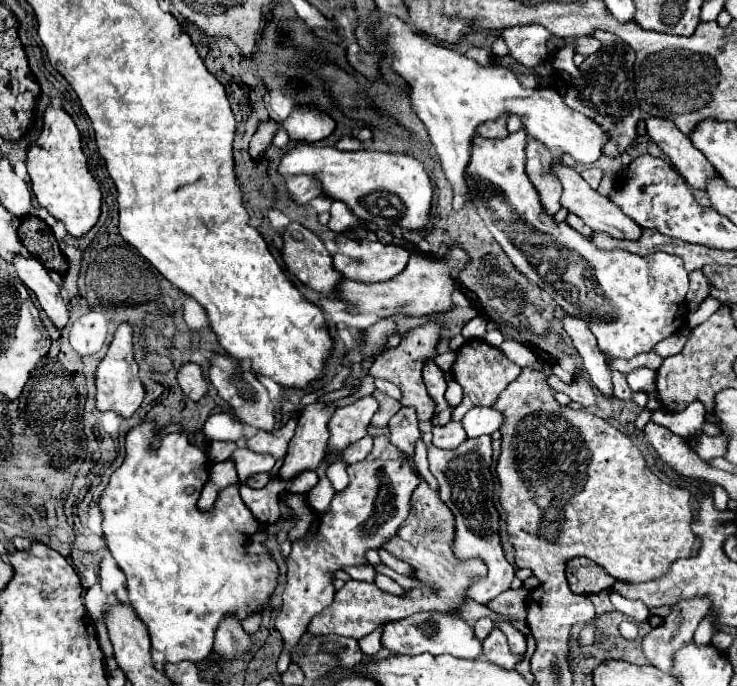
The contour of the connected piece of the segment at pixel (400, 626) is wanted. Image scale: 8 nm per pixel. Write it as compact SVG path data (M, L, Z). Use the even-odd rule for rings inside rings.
M416 613L392 623L384 625L382 631L382 647L398 653L398 655L420 655L420 653L432 653L432 655L454 655L454 657L462 657L462 659L476 659L482 651L482 643L476 639L474 631L470 629L470 625L456 617L456 615L438 615L438 613Z

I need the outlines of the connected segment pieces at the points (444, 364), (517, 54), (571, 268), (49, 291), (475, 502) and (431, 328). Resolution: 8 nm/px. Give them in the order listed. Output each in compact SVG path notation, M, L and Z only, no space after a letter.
M474 339L474 341L466 341L458 351L456 351L456 361L452 359L454 353L442 353L436 357L436 365L444 371L444 373L450 373L452 369L452 375L454 375L454 381L458 381L464 389L464 397L460 401L458 407L452 409L452 421L460 421L464 417L466 411L470 411L472 407L490 407L496 403L498 395L520 375L520 367L514 365L512 361L508 361L500 349L484 343L482 339Z
M524 25L506 27L500 31L500 37L506 41L516 61L526 67L536 67L548 57L548 41L554 35L542 25Z
M520 129L504 139L484 139L476 135L472 141L472 157L464 171L468 191L478 197L476 201L480 201L472 203L476 213L482 217L482 221L486 223L494 239L502 245L516 269L530 281L534 281L540 289L544 289L562 309L568 309L568 313L580 313L580 317L584 317L588 321L588 327L594 331L598 347L612 357L632 359L638 353L652 351L658 341L678 333L678 329L686 325L688 315L688 271L684 269L682 259L670 253L652 253L640 257L628 251L600 251L586 237L574 233L572 227L568 227L566 223L556 223L544 213L540 199L536 197L536 189L534 185L530 185L530 179L524 171L524 163L526 133L524 129Z
M16 253L10 257L10 261L20 281L36 295L40 307L46 311L52 323L62 329L68 321L68 309L64 299L60 297L56 279L48 273L48 269L44 269L38 259L30 257L28 253Z
M482 435L476 439L466 439L452 451L428 447L430 473L438 479L438 493L442 501L452 509L456 517L456 541L454 551L460 559L480 557L488 563L488 577L474 583L468 597L486 605L489 601L510 589L514 581L514 565L504 557L500 537L498 537L498 511L494 507L494 479L492 479L492 439Z
M426 321L426 323L422 323L422 325L418 325L418 327L410 329L410 331L406 331L402 335L400 345L388 349L386 353L382 353L374 361L374 365L370 367L370 371L368 371L372 377L380 377L380 379L386 379L386 381L392 381L394 385L398 385L400 391L402 391L402 405L414 407L420 421L432 419L432 415L434 415L434 401L430 399L428 391L426 391L426 385L422 381L422 369L424 369L424 365L428 361L434 359L436 345L440 343L444 327L446 325L442 321Z

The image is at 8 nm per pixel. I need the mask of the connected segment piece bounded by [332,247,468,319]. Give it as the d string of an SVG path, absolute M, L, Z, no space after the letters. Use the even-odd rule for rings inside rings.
M454 247L450 251L450 259L440 259L440 257L424 257L414 253L406 265L406 269L384 281L384 283L356 283L356 281L340 281L340 285L334 289L332 299L344 303L346 313L350 315L376 315L376 317L390 317L390 315L432 315L432 313L442 313L452 309L452 289L456 287L456 269L460 269L468 261L466 253Z

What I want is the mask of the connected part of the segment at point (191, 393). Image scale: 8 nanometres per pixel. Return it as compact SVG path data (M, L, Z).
M196 363L182 365L176 379L178 379L178 385L180 385L182 393L186 397L190 397L192 401L198 401L208 391L208 383L204 381L202 371L200 371L200 367Z

